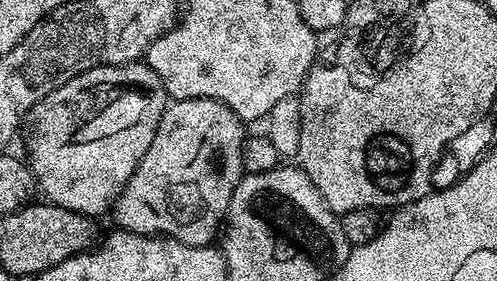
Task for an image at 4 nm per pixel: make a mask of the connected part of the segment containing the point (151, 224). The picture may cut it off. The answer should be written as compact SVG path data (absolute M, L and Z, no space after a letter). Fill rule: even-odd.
M178 99L170 102L166 106L163 117L155 129L155 137L151 137L151 146L147 148L147 153L143 153L143 161L139 161L135 173L131 173L127 185L121 190L121 195L111 208L111 215L117 218L116 226L122 231L130 231L140 235L163 235L170 239L177 239L181 243L186 243L192 247L210 246L214 242L219 228L222 226L227 209L231 205L231 197L235 193L235 189L239 185L242 175L246 174L243 163L243 149L245 148L245 140L247 138L245 127L246 124L230 107L214 99Z

